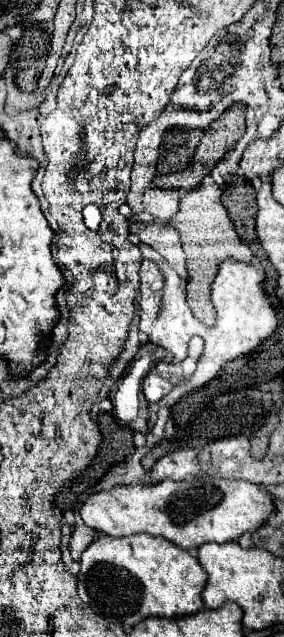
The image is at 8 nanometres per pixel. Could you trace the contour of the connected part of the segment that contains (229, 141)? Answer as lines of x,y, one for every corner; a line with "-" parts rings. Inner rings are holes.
230,106
230,110
226,110
222,114
220,120
216,120
216,124
212,124
212,128
206,128
206,132
202,134
200,138
200,144
190,160
190,164
184,168
184,170
178,170
178,172
170,172
170,174
156,174
154,176
154,184
158,188
184,188
184,190
192,190
196,188
196,184
202,182
202,178
206,174
210,174
210,168
220,162
234,146
236,142
242,138
244,130
246,130
246,124
244,124
244,116
246,116
246,106

